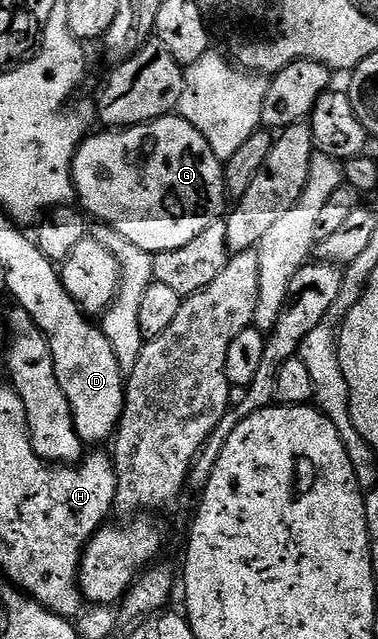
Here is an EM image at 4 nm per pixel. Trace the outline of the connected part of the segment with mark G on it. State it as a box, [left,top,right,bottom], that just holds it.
[74,115,228,254]

